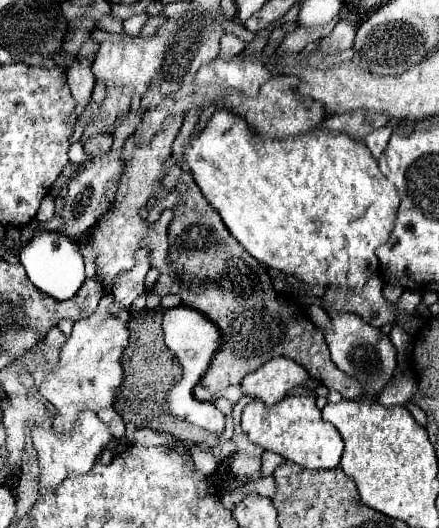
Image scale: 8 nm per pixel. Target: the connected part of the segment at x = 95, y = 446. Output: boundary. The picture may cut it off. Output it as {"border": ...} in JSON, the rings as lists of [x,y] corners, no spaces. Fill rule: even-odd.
{"border":[[[90,411],[82,413],[82,417],[78,417],[78,425],[68,435],[54,433],[52,427],[32,427],[30,435],[32,435],[34,447],[38,451],[40,491],[44,491],[46,487],[60,485],[70,473],[88,473],[94,467],[100,453],[108,447],[108,441],[112,439],[106,425],[102,425],[98,415],[90,413]]]}

